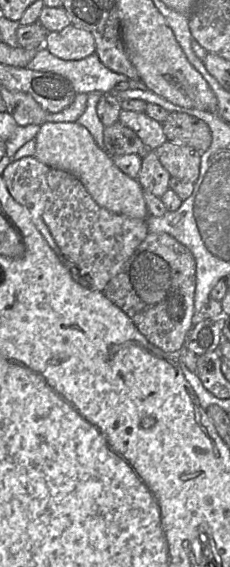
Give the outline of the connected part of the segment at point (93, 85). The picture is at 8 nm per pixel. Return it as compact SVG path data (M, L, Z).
M42 47L27 68L61 75L73 85L77 93L114 92L118 83L130 80L107 68L96 53L80 60L63 60Z

